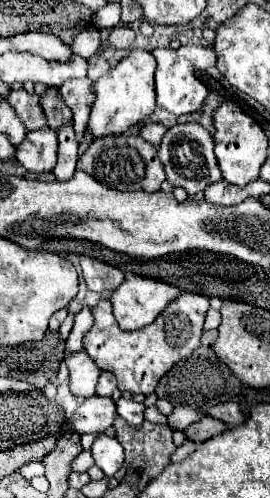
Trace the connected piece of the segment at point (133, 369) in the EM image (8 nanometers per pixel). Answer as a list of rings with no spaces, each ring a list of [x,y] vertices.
[[[184,292],[180,294],[164,312],[148,326],[148,330],[126,332],[114,320],[112,302],[100,300],[94,306],[94,326],[84,336],[84,350],[96,362],[100,370],[112,372],[118,378],[118,390],[130,390],[134,394],[150,394],[154,392],[160,378],[182,358],[190,356],[200,344],[200,334],[204,326],[204,316],[210,308],[210,302],[202,294]]]

